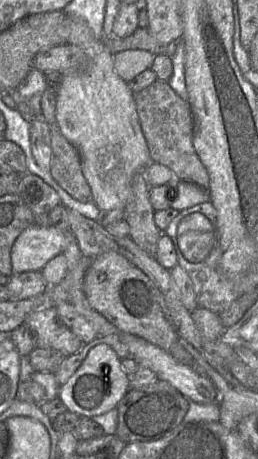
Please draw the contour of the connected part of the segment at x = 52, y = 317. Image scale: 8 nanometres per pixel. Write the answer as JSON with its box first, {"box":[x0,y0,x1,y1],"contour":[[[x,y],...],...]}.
{"box":[24,306,84,357],"contour":[[[55,306],[32,312],[24,324],[33,332],[36,346],[56,349],[66,357],[77,353],[84,344],[76,334],[61,323]]]}

